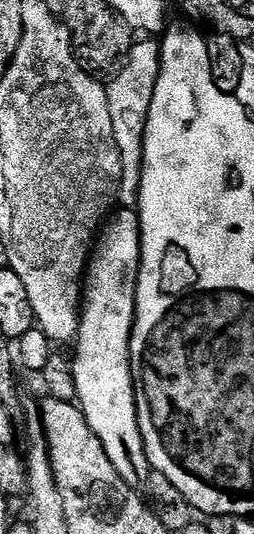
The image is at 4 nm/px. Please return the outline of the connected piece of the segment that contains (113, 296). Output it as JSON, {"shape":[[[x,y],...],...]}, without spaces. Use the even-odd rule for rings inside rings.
{"shape":[[[124,207],[118,211],[112,212],[109,220],[102,226],[81,282],[79,336],[73,342],[75,357],[73,356],[71,361],[71,374],[75,380],[77,404],[82,409],[93,435],[101,439],[105,455],[109,455],[109,463],[117,467],[128,485],[135,487],[138,486],[139,473],[148,472],[149,469],[147,452],[137,423],[135,381],[131,378],[131,328],[135,322],[135,280],[139,277],[141,239],[138,212],[134,208]]]}

